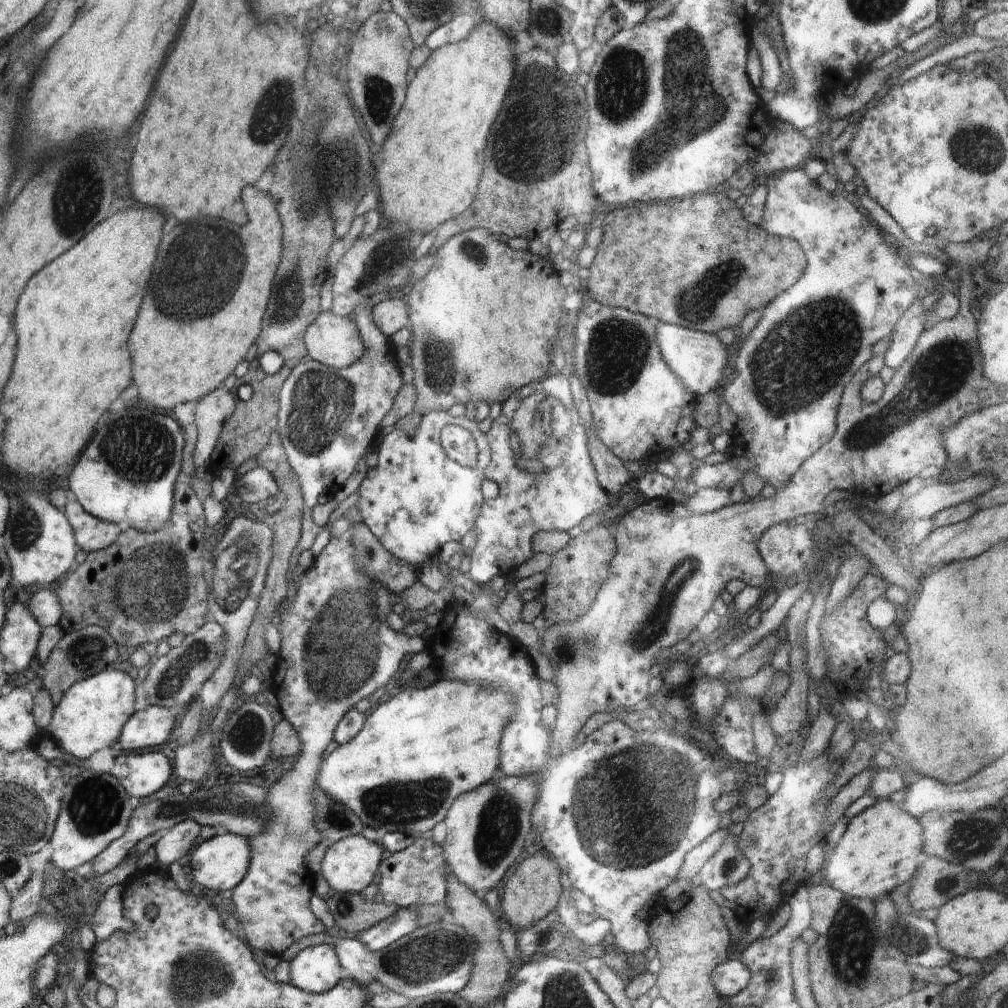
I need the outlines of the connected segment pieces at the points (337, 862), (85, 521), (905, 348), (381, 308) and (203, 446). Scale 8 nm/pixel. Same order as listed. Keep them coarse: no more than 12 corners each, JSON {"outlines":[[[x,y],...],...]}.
{"outlines":[[[362,834],[330,844],[320,874],[332,891],[377,881],[384,848]],[[73,497],[65,515],[78,546],[107,549],[122,533],[117,524],[86,512]],[[912,304],[894,326],[886,366],[896,370],[924,330],[924,310]],[[403,293],[372,306],[376,326],[390,339],[409,322]],[[223,385],[197,401],[196,468],[208,463],[235,394]]]}

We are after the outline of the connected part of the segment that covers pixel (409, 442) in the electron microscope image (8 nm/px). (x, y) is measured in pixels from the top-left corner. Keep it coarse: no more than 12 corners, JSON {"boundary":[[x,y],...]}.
{"boundary":[[448,411],[394,429],[352,513],[396,560],[422,564],[473,528],[491,461],[441,445]]}

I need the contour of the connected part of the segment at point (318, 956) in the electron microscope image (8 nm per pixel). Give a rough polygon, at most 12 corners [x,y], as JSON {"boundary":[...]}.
{"boundary":[[335,948],[300,951],[290,984],[328,992],[342,980]]}

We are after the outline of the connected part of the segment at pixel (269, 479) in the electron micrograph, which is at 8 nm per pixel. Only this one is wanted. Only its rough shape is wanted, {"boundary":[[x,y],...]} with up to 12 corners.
{"boundary":[[262,467],[237,483],[244,508],[280,496],[275,478]]}

